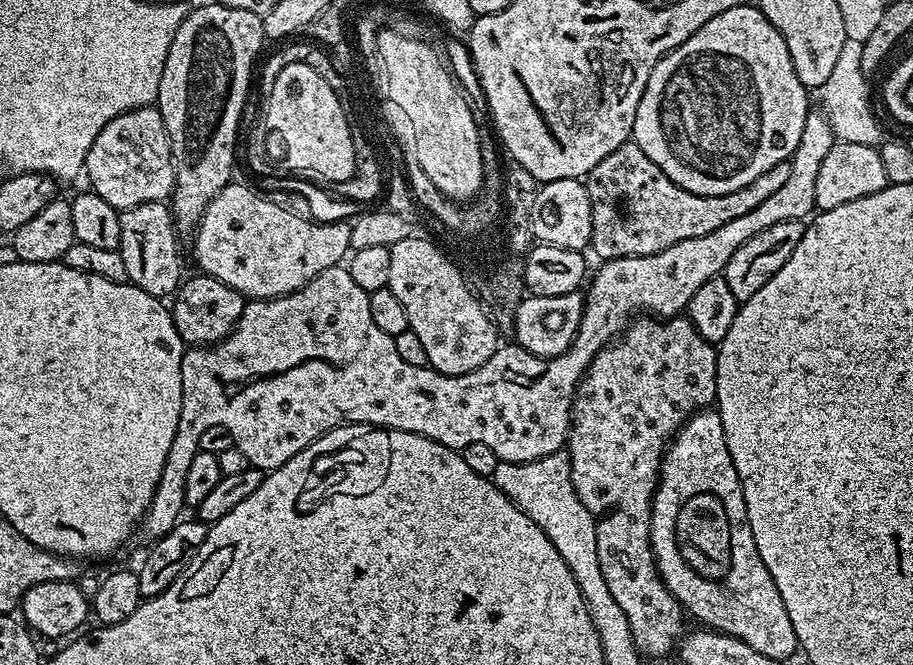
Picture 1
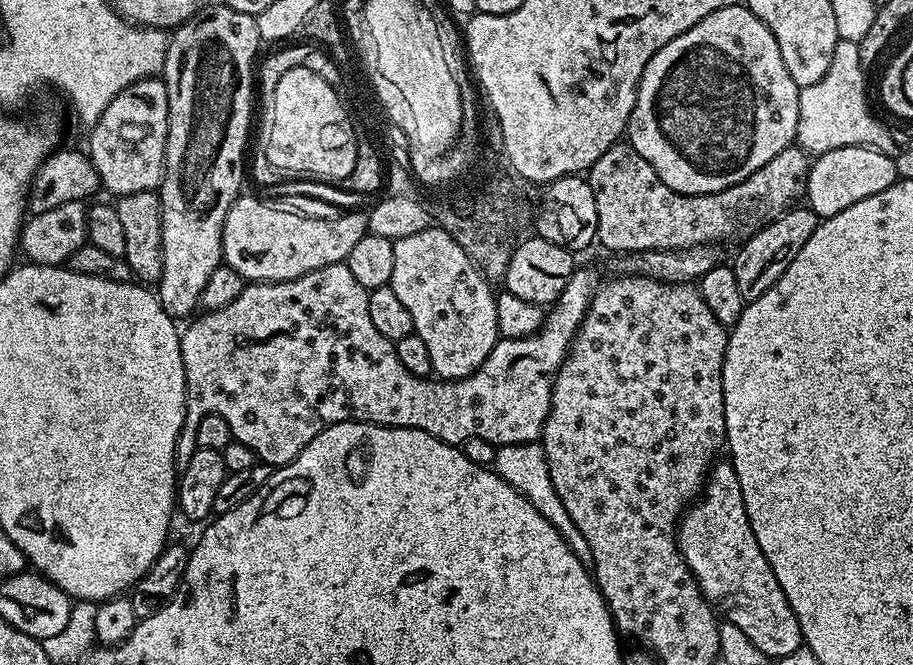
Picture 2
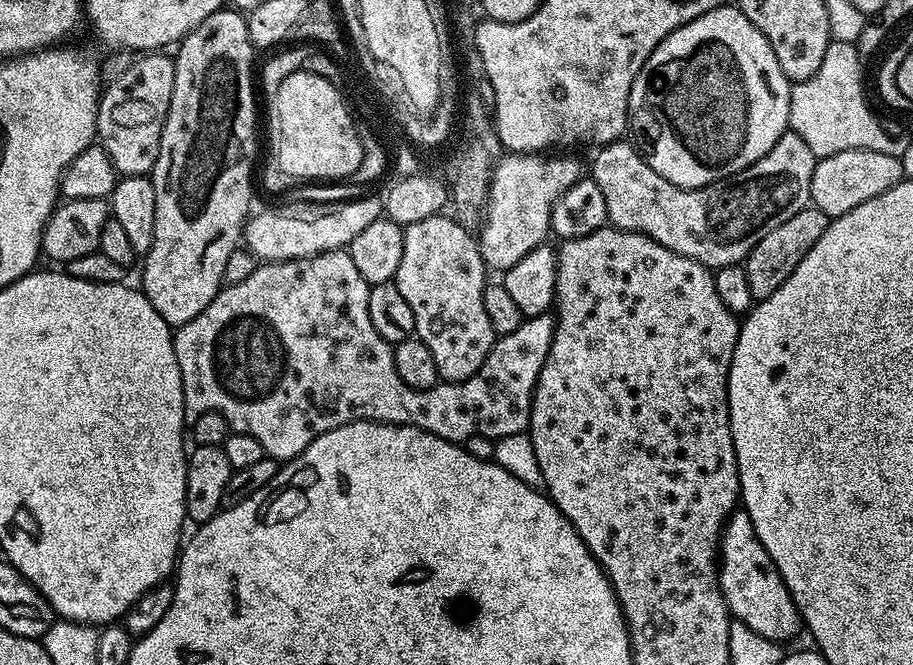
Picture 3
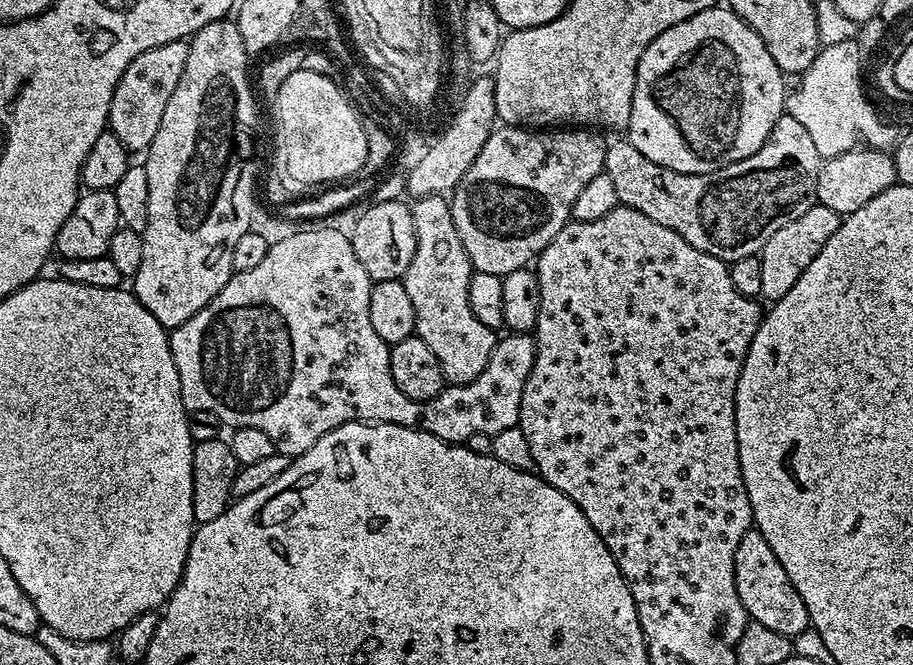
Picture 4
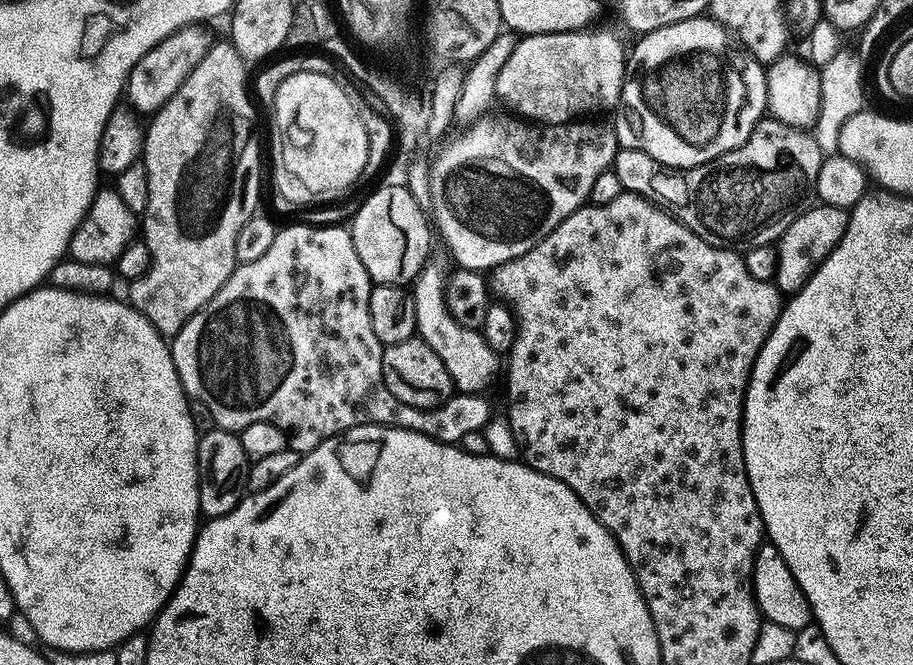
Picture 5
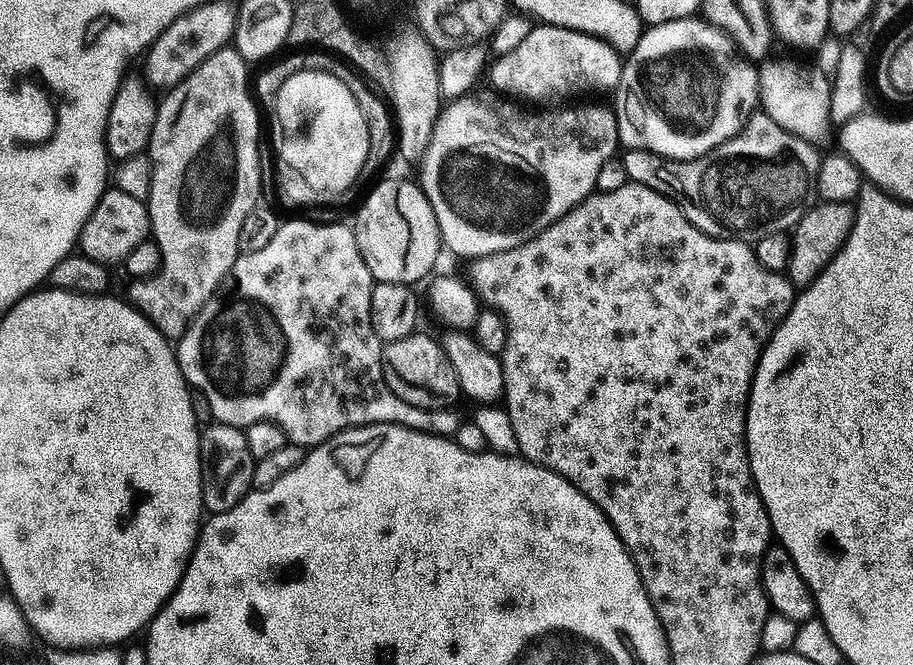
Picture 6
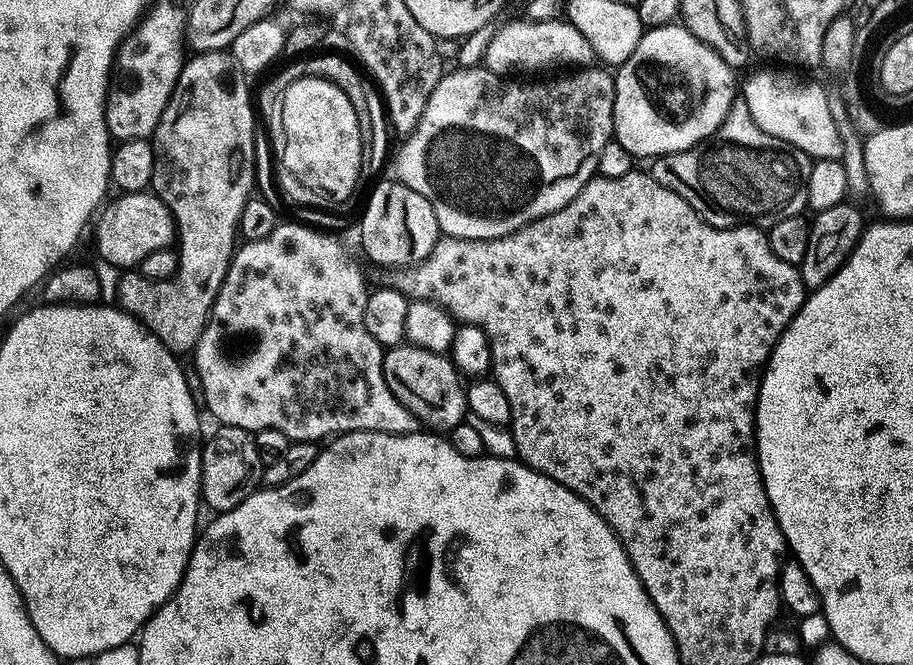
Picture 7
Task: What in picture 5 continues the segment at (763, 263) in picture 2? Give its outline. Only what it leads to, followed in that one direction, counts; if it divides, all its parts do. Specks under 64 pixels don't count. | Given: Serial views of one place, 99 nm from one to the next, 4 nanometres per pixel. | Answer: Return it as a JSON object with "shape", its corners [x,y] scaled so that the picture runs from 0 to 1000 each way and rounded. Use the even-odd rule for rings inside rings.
{"shape":[[[894,304],[877,325],[870,328],[870,334],[865,334],[865,340],[849,368],[852,400],[848,426],[855,441],[871,442],[878,436],[878,430],[883,430],[899,394],[916,374],[918,364],[922,364],[930,323],[928,313]]]}

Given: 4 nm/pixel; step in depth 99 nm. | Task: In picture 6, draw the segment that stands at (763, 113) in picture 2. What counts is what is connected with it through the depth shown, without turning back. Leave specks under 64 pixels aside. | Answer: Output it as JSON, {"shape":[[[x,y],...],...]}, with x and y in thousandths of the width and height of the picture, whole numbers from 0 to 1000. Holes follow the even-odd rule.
{"shape":[[[770,27],[735,30],[702,47],[699,69],[682,92],[679,125],[673,134],[679,217],[685,224],[705,223],[733,241],[759,241],[801,211],[811,197],[817,171],[830,156],[829,104],[818,95],[823,96],[804,77],[802,62]]]}

